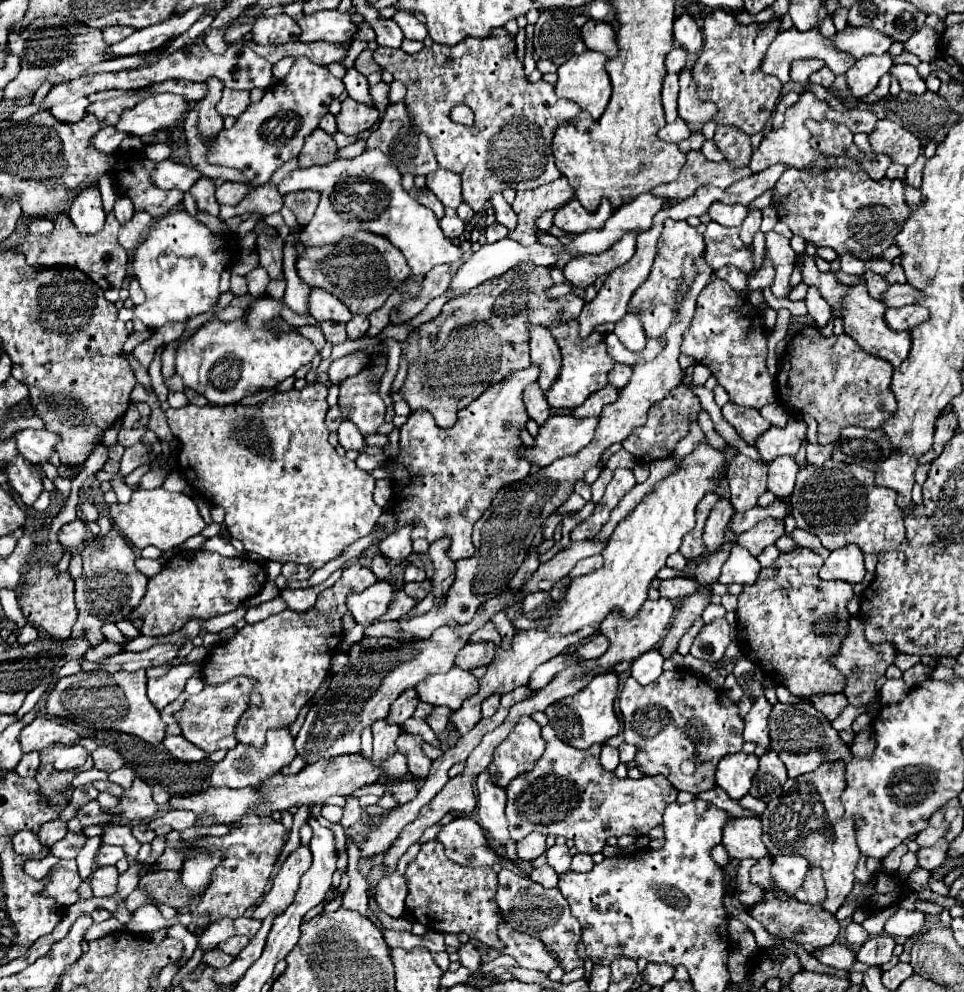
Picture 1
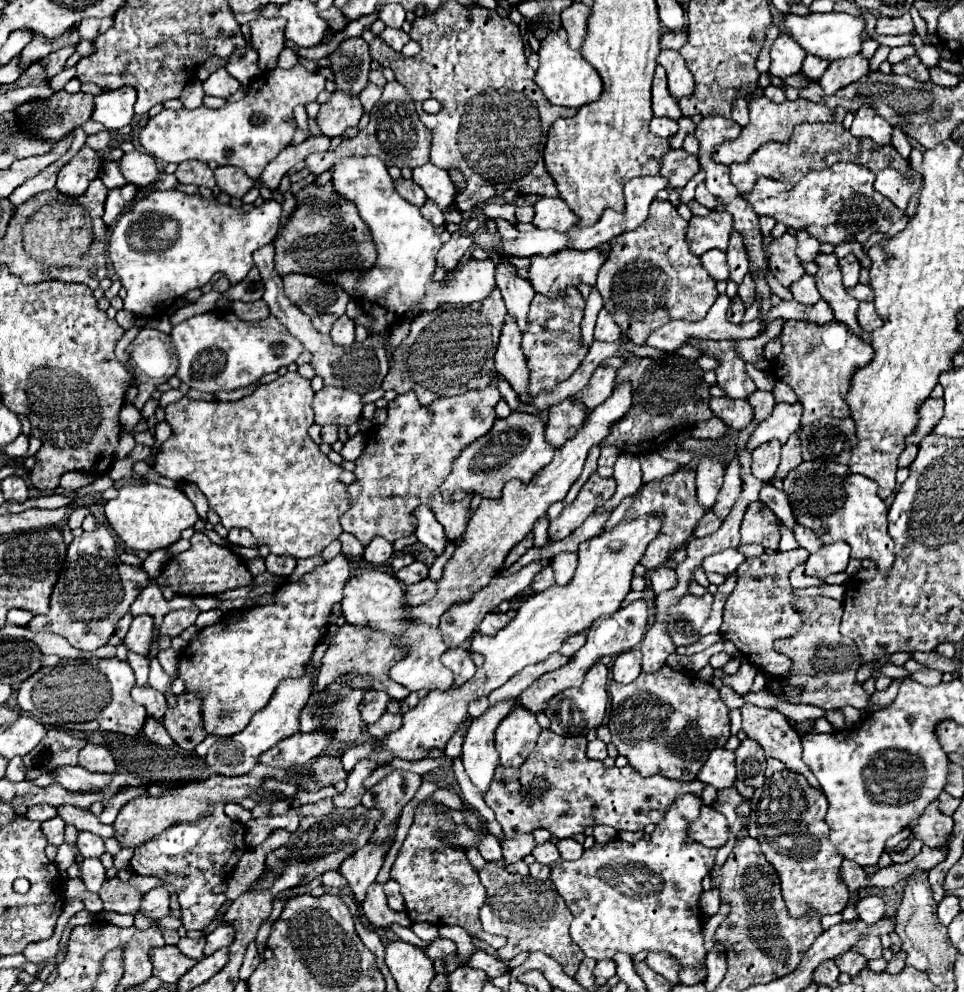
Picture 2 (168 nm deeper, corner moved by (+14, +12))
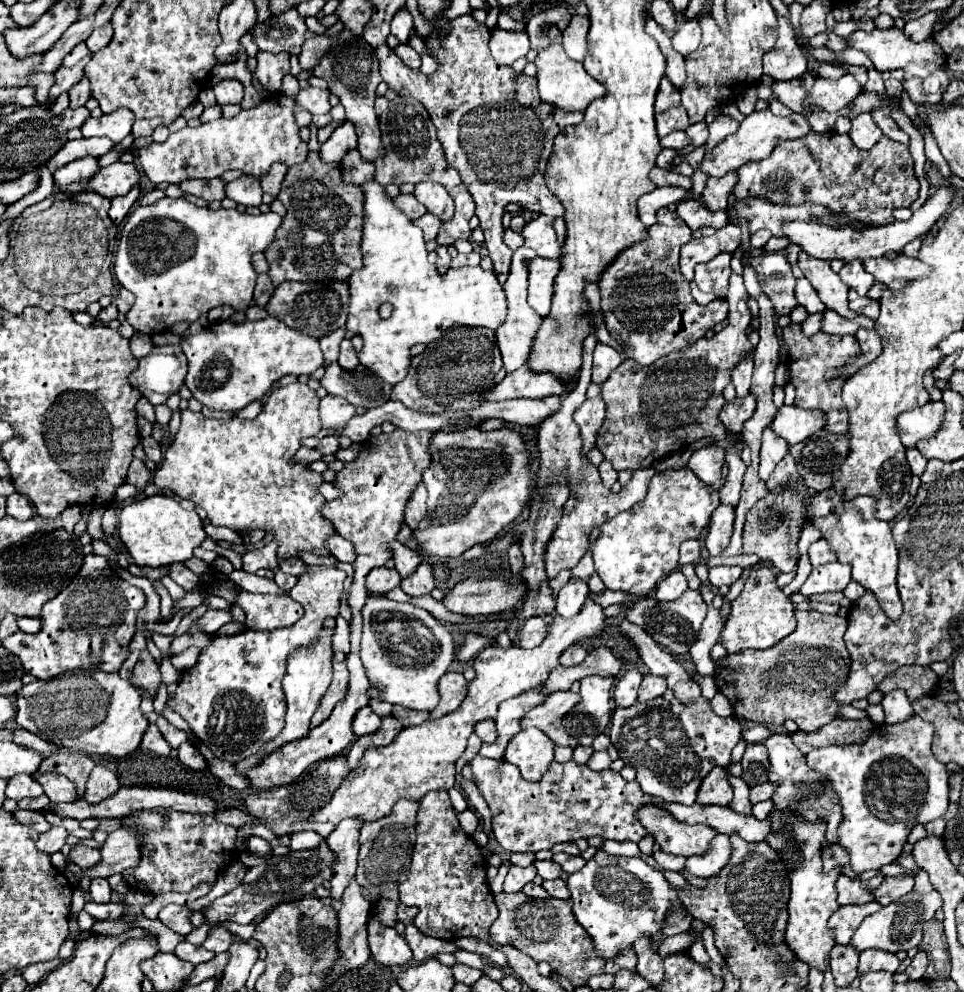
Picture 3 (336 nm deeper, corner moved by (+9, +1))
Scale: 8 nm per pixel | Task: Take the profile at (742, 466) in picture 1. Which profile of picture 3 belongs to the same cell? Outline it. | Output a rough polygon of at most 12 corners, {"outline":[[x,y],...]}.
{"outline":[[733,505],[713,511],[709,555],[721,555],[733,535]]}

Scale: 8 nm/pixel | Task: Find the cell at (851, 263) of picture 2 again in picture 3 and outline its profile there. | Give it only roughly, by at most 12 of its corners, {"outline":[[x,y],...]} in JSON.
{"outline":[[861,261],[845,263],[839,277],[865,295],[875,277],[865,271]]}

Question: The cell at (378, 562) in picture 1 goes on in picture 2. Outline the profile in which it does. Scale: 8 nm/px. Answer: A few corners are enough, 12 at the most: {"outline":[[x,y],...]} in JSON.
{"outline":[[342,532],[342,542],[344,556],[364,554],[362,546],[352,534]]}

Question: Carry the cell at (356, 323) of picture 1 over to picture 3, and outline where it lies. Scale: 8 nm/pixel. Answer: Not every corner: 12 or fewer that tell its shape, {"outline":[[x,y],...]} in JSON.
{"outline":[[349,339],[341,341],[341,369],[353,371],[359,365]]}

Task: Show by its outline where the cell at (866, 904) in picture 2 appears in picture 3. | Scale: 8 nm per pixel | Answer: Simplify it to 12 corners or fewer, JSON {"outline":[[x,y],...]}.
{"outline":[[881,905],[839,907],[829,919],[835,941],[847,945],[863,919]]}

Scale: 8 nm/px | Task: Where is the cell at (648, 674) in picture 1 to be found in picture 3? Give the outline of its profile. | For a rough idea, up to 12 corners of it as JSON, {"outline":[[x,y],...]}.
{"outline":[[627,669],[615,687],[617,707],[637,701],[641,673]]}

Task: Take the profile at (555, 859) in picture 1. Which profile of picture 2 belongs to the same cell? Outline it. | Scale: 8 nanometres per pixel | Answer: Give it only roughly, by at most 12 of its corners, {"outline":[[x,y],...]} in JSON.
{"outline":[[550,840],[532,850],[536,862],[554,866],[560,860]]}

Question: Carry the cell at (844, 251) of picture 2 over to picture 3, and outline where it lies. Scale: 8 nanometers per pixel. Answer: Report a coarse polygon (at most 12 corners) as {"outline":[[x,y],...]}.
{"outline":[[907,255],[867,259],[877,281],[895,291],[929,275],[929,265]]}

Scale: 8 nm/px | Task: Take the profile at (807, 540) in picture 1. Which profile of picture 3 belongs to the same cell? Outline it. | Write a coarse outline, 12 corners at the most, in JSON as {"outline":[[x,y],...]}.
{"outline":[[825,539],[809,547],[809,559],[813,567],[829,561],[837,561],[833,549]]}

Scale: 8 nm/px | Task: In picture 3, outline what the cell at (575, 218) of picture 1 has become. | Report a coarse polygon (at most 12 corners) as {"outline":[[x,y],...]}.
{"outline":[[539,215],[521,237],[543,259],[559,259],[553,219]]}

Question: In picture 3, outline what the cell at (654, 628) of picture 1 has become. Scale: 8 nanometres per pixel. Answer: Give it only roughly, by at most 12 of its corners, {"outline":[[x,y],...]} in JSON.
{"outline":[[549,695],[543,705],[521,719],[521,727],[537,727],[555,745],[575,749],[561,721],[579,695]]}

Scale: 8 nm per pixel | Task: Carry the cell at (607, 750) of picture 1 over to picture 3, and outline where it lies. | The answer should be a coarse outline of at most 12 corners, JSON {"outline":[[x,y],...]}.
{"outline":[[595,751],[587,761],[593,771],[603,771],[611,765],[607,751]]}

